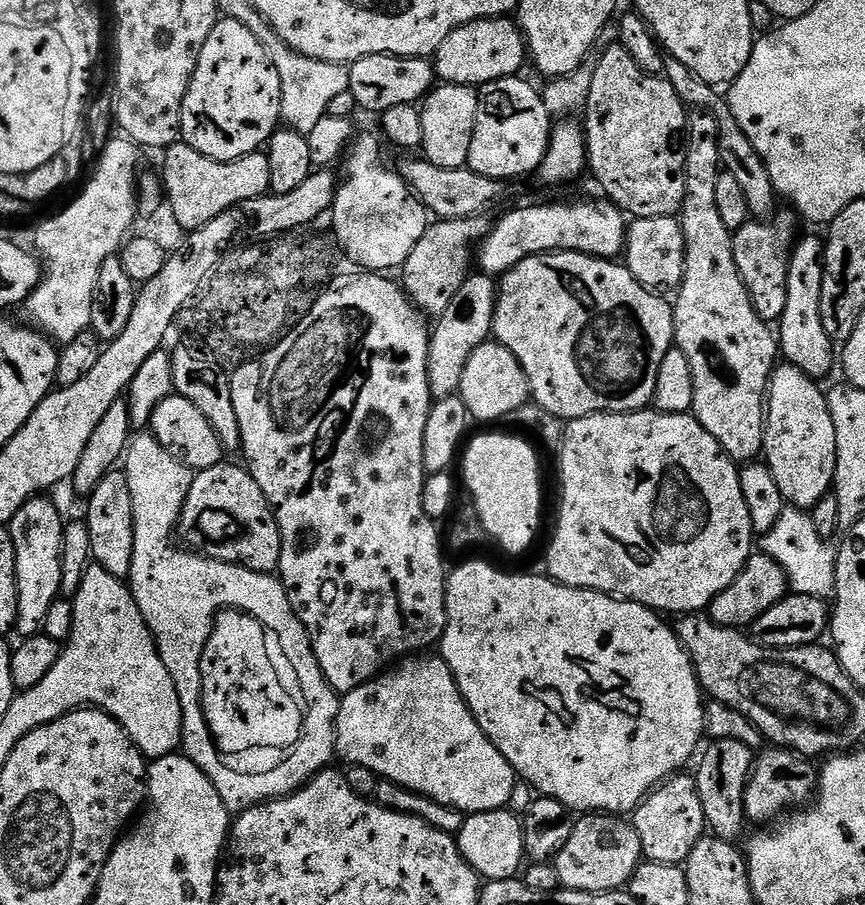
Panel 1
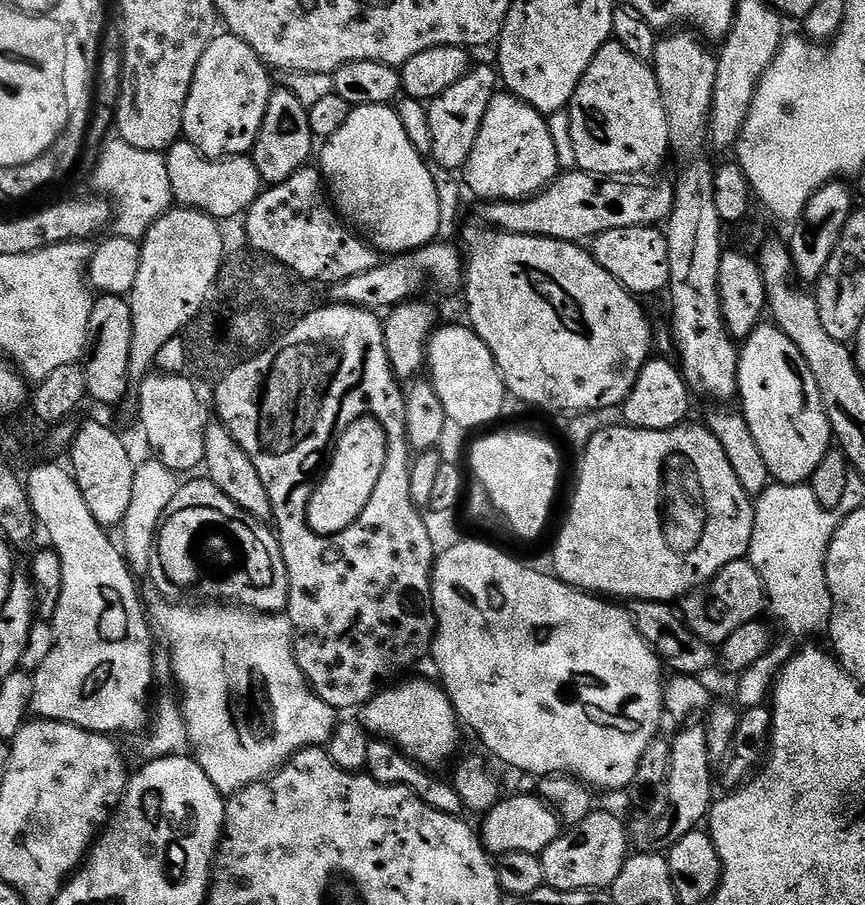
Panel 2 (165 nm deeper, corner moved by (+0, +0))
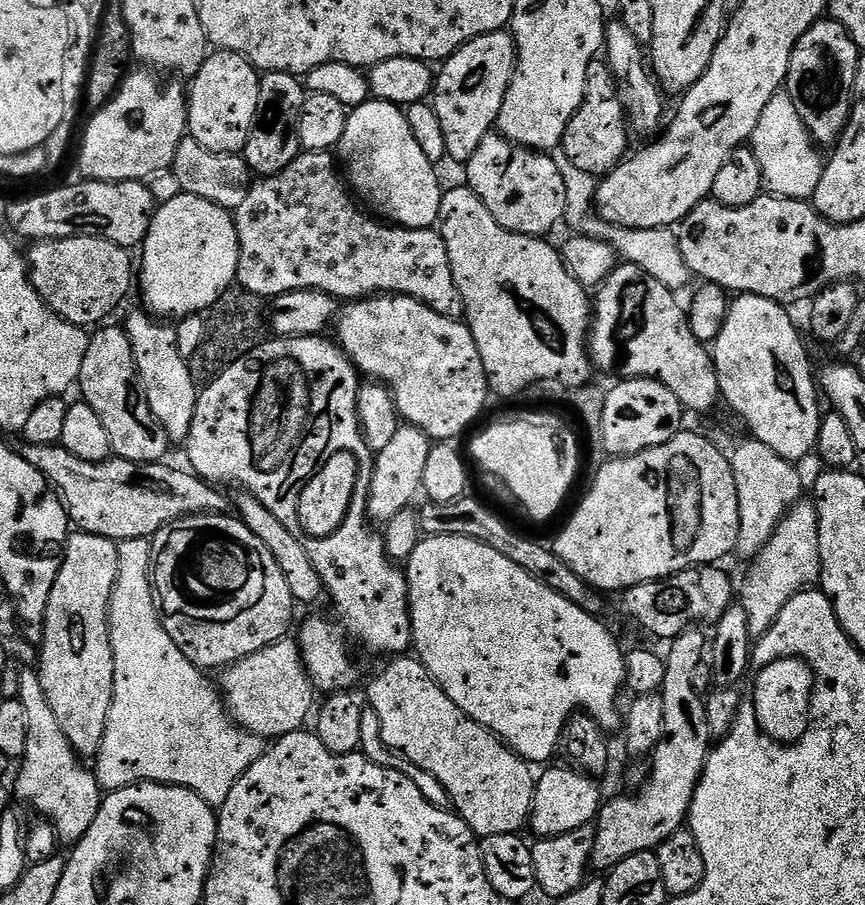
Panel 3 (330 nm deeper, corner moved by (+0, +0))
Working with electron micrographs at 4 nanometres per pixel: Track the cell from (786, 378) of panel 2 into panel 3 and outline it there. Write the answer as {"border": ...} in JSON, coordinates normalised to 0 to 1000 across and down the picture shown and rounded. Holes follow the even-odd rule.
{"border":[[[852,326],[843,335],[839,356],[825,378],[825,397],[836,445],[842,445],[860,463],[861,471],[869,476],[866,477],[868,485],[886,488],[886,493],[890,493],[890,497],[895,497],[895,502],[904,506],[926,510],[934,503],[940,503],[946,488],[950,450],[948,451],[949,443],[946,441],[941,407],[939,411],[929,376],[911,345],[914,344],[908,337],[890,329]]]}

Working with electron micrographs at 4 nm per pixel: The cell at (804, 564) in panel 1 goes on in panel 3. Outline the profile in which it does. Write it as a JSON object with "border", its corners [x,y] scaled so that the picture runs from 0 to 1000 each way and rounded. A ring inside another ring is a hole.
{"border":[[[921,555],[911,562],[911,567],[903,572],[899,581],[895,586],[895,590],[886,603],[874,614],[868,615],[865,633],[860,636],[860,642],[853,645],[853,666],[862,674],[862,687],[867,694],[867,701],[871,705],[877,705],[881,701],[886,701],[886,696],[897,684],[904,674],[904,670],[909,670],[909,665],[913,665],[913,661],[918,661],[923,655],[938,651],[948,639],[948,604],[946,603],[946,568],[943,567],[943,558],[939,555]]]}

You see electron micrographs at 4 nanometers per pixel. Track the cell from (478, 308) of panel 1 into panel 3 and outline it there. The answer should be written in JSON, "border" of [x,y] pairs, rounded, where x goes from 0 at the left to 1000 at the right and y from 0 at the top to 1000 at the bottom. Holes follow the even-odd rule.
{"border":[[[464,471],[455,484],[443,497],[434,501],[430,513],[430,531],[425,543],[425,569],[431,576],[446,577],[460,568],[460,564],[473,560],[476,551],[488,544],[488,524],[492,520],[492,506],[501,487],[486,473]]]}

